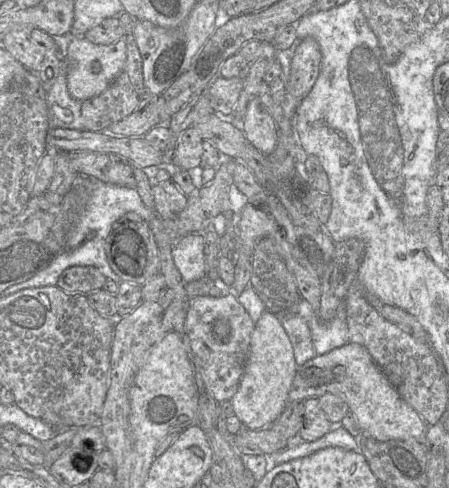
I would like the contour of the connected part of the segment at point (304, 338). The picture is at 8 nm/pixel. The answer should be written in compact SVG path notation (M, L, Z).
M274 313L291 342L298 367L316 356L309 325L300 314Z

